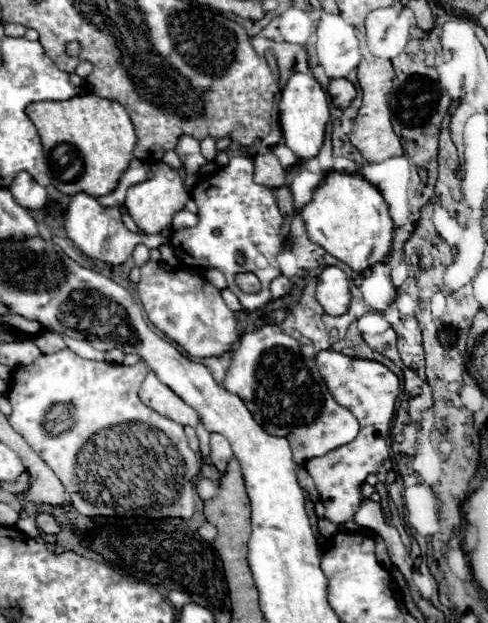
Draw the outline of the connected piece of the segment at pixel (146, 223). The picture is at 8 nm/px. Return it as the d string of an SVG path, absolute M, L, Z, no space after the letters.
M156 162L152 164L152 172L154 176L150 180L144 180L136 186L130 186L126 192L126 210L132 216L132 220L136 222L136 226L140 228L142 234L158 234L162 230L172 230L172 218L176 212L180 212L186 204L186 200L190 198L188 192L184 190L184 182L178 174L178 170L170 168L164 162Z

